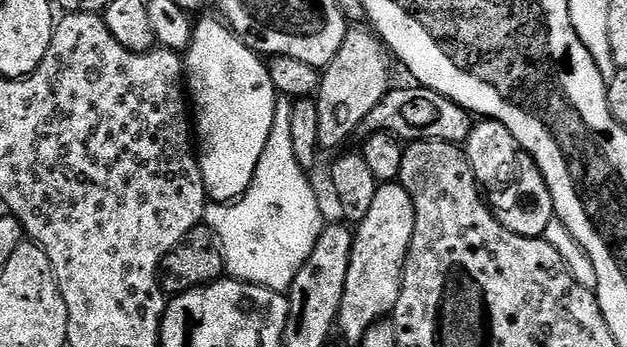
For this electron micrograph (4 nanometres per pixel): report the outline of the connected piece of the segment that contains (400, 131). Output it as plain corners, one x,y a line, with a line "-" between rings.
392,87
387,94
365,115
365,119
359,124
359,133
364,138
375,133
392,133
404,143
412,141
444,141
462,146
469,139
473,124
472,114
462,109
453,99
441,95
432,89
414,87
415,89
398,89

